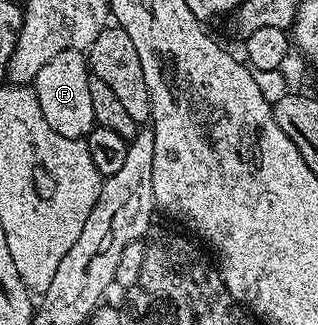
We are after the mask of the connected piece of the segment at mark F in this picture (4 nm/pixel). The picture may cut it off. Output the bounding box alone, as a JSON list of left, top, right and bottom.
[33,49,94,143]

